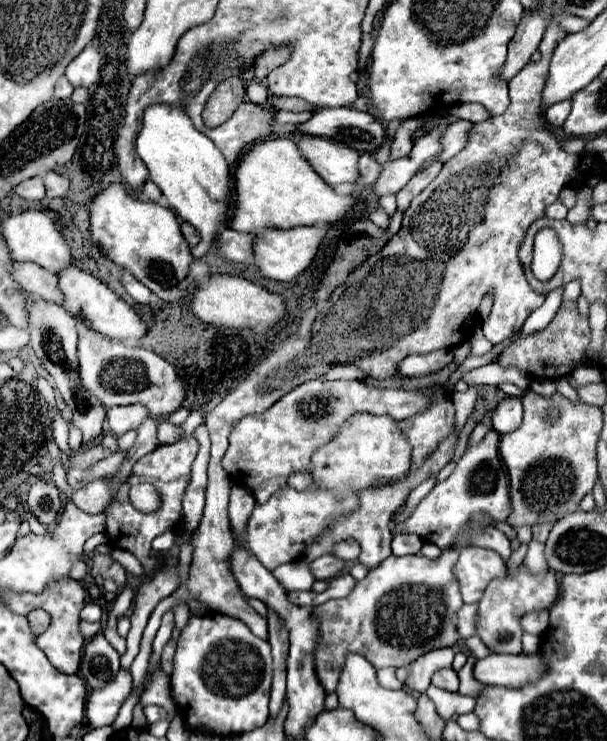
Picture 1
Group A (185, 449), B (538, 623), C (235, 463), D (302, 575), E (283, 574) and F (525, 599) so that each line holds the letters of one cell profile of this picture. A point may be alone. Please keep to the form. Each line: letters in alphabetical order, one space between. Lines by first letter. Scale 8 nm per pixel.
A
B
C
D E
F

